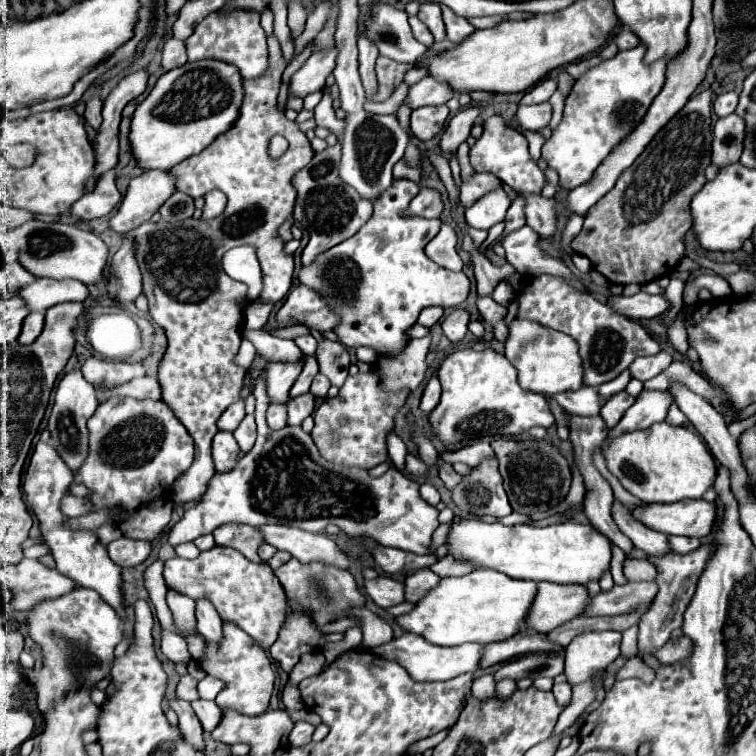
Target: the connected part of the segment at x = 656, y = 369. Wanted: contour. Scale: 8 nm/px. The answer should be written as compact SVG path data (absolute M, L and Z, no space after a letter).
M660 351L654 357L638 357L630 365L630 371L632 371L632 377L636 377L636 379L642 377L642 381L648 381L648 379L656 377L658 373L662 373L670 363L672 363L672 355L666 351Z

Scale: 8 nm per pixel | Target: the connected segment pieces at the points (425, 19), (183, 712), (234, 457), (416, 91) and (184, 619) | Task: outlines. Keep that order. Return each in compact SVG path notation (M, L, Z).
M422 3L420 11L418 11L418 19L430 29L430 33L434 35L436 41L446 39L442 11L440 11L440 5L438 3Z
M170 699L168 705L178 715L178 727L182 731L184 739L203 753L205 751L205 743L202 741L202 725L198 723L198 717L194 715L190 703L188 701L182 701L182 699Z
M218 431L214 441L212 441L212 457L218 473L228 473L236 467L236 463L242 459L242 451L234 439L232 433L228 431Z
M426 77L410 87L406 103L410 103L412 109L418 109L422 105L444 105L454 95L456 91L450 83L438 81L434 77Z
M168 589L166 593L166 603L168 607L172 609L174 613L174 619L176 619L176 625L182 629L182 631L194 631L196 629L196 619L194 619L194 599L174 591L174 589Z

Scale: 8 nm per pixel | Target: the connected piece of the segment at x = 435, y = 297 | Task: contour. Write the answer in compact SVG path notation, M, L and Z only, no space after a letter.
M394 179L394 183L382 195L378 195L378 199L374 201L372 217L368 219L366 225L362 225L362 229L354 237L350 237L348 241L318 255L318 259L312 265L302 267L302 271L300 271L300 283L310 285L316 291L322 291L322 295L326 295L326 299L330 299L330 305L336 311L340 311L342 323L338 325L336 335L338 335L340 343L344 343L346 347L368 345L386 355L398 355L404 351L406 341L408 341L406 329L410 329L416 323L416 319L424 307L438 305L438 307L450 309L450 307L458 307L468 297L468 291L470 291L468 277L462 271L454 273L444 267L438 267L424 253L426 239L436 237L442 221L440 219L422 219L422 217L406 219L402 215L404 207L412 201L412 197L418 191L420 191L418 183L414 183L410 179Z

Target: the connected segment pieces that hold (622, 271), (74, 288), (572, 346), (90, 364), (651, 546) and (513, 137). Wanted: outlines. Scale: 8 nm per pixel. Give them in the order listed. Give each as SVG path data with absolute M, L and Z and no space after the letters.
M706 89L692 95L690 101L656 133L642 155L620 175L616 185L588 209L582 231L572 239L570 247L574 253L586 255L592 267L602 273L610 283L650 283L658 277L668 275L684 257L682 235L692 227L690 201L694 193L706 183L704 169L710 165L710 143L712 143L712 91Z
M36 279L30 287L24 287L18 295L22 295L32 311L46 311L52 305L64 301L84 301L88 297L88 287L76 279Z
M514 319L510 323L510 335L506 341L506 357L518 371L518 383L526 391L556 395L562 391L574 391L582 383L582 361L578 355L578 345L564 333L546 329L538 323L526 319Z
M91 356L81 367L84 378L92 385L112 389L124 385L136 377L144 375L142 363L124 363L124 361L104 361Z
M616 501L612 505L612 517L618 525L618 529L634 543L634 547L648 551L648 555L662 555L668 553L668 537L664 533L658 533L654 529L648 529L644 523L636 521L630 515L630 509Z
M492 115L490 119L486 119L482 137L470 147L470 165L474 167L474 171L494 173L502 183L510 185L516 193L522 195L540 193L542 187L548 183L544 171L536 165L536 161L532 161L528 153L526 137L516 129L508 127L500 115Z

